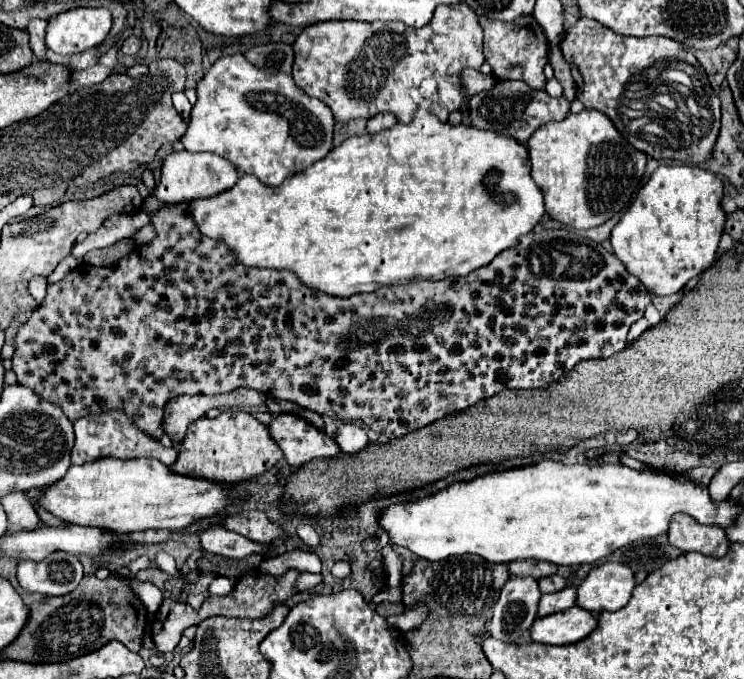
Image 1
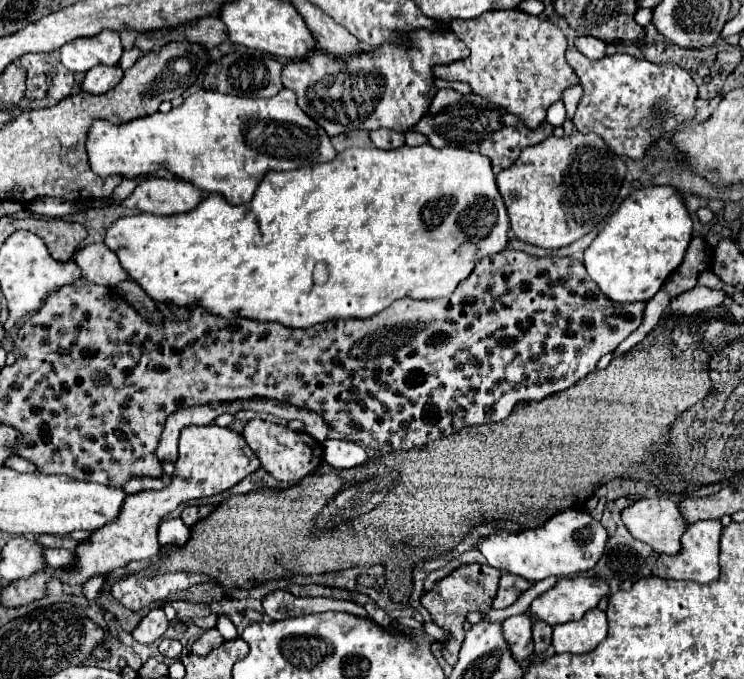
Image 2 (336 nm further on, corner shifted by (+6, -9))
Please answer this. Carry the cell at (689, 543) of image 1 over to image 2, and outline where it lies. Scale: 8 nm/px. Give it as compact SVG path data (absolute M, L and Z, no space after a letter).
M644 498L644 500L638 500L632 506L628 506L622 512L622 520L636 540L650 544L658 554L670 554L670 556L680 554L680 548L682 548L680 538L686 530L686 520L682 518L676 502L672 502L668 498Z

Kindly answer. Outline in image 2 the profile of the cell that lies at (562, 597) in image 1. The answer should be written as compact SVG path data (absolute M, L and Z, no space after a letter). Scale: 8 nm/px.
M526 614L510 616L502 622L504 638L508 638L508 646L512 648L512 656L522 662L534 652L532 644L532 622Z

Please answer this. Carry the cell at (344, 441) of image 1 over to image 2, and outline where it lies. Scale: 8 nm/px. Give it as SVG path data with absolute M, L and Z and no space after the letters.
M328 438L322 444L322 450L324 450L324 460L338 470L354 468L368 460L362 446L358 446L354 442L346 442L346 440L330 440Z

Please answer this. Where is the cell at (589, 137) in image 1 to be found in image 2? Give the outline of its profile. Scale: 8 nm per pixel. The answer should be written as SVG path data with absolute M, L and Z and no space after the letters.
M572 132L570 136L550 136L530 146L508 170L496 176L496 182L516 238L556 250L580 240L610 216L624 176L624 160L600 136Z

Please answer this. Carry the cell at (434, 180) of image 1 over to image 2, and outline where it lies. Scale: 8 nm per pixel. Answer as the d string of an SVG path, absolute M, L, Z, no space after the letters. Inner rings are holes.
M430 144L422 146L400 146L396 150L380 150L380 148L348 148L340 152L332 162L326 164L314 164L298 170L288 170L288 172L268 172L260 186L256 188L252 200L248 204L228 204L222 194L206 194L204 200L190 212L176 214L176 216L156 216L148 212L124 216L114 222L114 226L108 230L104 244L116 252L122 268L140 284L146 294L158 302L174 302L178 306L192 306L200 304L208 312L222 316L222 318L232 318L232 314L256 318L256 320L272 320L280 322L290 328L306 328L314 326L320 322L328 322L332 318L370 318L384 308L388 308L392 302L400 298L414 298L414 300L432 300L432 298L442 298L448 296L464 278L470 276L474 266L486 258L488 254L502 252L508 244L508 230L510 230L510 218L504 206L504 200L498 192L496 186L496 176L492 170L492 162L484 158L482 154L464 150L464 148L434 148ZM316 262L328 262L330 278L326 284L318 286L312 282L312 272Z

